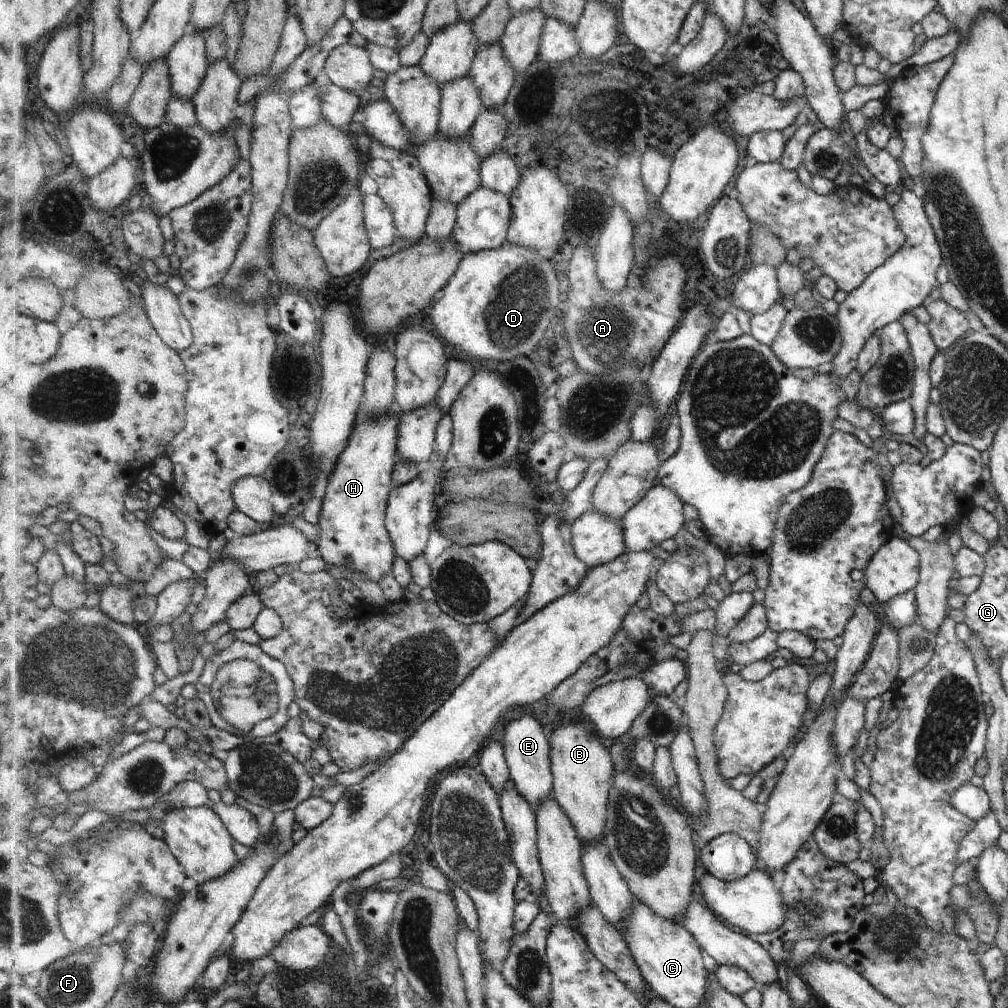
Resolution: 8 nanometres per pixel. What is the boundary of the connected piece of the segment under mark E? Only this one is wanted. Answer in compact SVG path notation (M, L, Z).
M523 712L519 718L511 718L504 725L504 738L502 741L506 762L510 771L510 778L521 796L529 802L534 809L549 802L554 790L554 777L552 774L552 747L549 735L539 724L535 716Z

